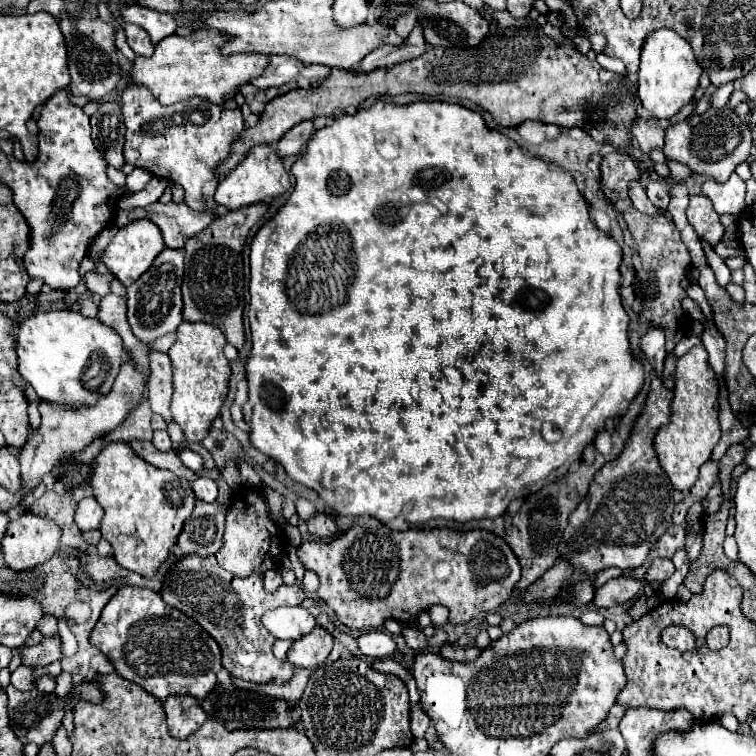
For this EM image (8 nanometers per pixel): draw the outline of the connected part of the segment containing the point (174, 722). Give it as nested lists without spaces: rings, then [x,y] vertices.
[[[189,695],[167,697],[163,701],[163,709],[167,713],[169,731],[173,737],[189,737],[207,719],[207,713],[201,709],[199,701]]]

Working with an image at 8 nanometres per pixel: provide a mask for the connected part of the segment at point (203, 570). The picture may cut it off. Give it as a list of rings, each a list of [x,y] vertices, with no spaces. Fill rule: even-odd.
[[[189,555],[167,573],[159,593],[167,605],[177,607],[185,615],[199,621],[199,625],[221,645],[223,667],[233,677],[267,683],[287,681],[293,675],[293,665],[275,659],[271,651],[275,639],[261,623],[261,617],[265,611],[277,609],[281,605],[301,605],[305,599],[301,585],[283,585],[275,593],[267,593],[263,589],[263,575],[249,575],[239,579],[221,569],[215,557]]]

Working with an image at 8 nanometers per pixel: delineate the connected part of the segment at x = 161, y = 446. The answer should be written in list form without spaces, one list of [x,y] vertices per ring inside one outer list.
[[[155,431],[153,445],[155,445],[159,451],[171,451],[171,449],[173,449],[173,443],[171,443],[167,431]]]

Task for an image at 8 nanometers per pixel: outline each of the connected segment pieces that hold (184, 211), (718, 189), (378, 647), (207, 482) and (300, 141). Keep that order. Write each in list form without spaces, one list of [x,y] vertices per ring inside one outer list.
[[[151,203],[147,207],[137,207],[131,211],[119,211],[115,215],[115,223],[119,227],[125,227],[131,221],[137,219],[151,219],[163,233],[163,241],[165,247],[169,249],[181,249],[185,239],[203,231],[211,221],[213,221],[213,213],[211,207],[205,209],[203,213],[195,213],[193,209],[189,209],[185,203]]]
[[[733,173],[729,181],[723,185],[715,183],[713,179],[707,179],[701,187],[701,193],[705,193],[711,199],[719,215],[723,213],[741,215],[745,209],[745,181],[737,173]]]
[[[369,631],[359,635],[357,647],[367,659],[385,659],[395,651],[395,641],[385,631]]]
[[[201,475],[193,481],[193,491],[197,499],[207,501],[207,503],[213,503],[217,499],[217,483],[207,475]]]
[[[303,121],[299,125],[295,125],[293,129],[289,129],[281,141],[277,143],[277,155],[279,157],[287,157],[287,155],[299,155],[301,147],[309,141],[309,137],[313,135],[315,127],[313,121]]]

